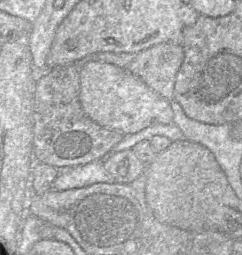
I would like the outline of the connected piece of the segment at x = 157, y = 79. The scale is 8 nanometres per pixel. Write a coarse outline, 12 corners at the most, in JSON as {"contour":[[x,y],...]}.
{"contour":[[164,42],[135,53],[100,52],[113,64],[170,101],[182,45]]}

